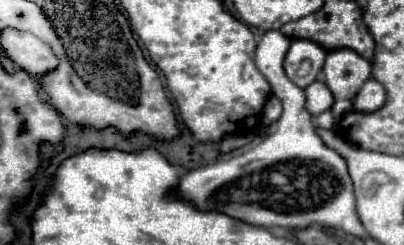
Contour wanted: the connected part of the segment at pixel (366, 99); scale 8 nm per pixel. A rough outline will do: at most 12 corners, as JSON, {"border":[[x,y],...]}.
{"border":[[369,78],[355,94],[357,112],[379,110],[385,88]]}

